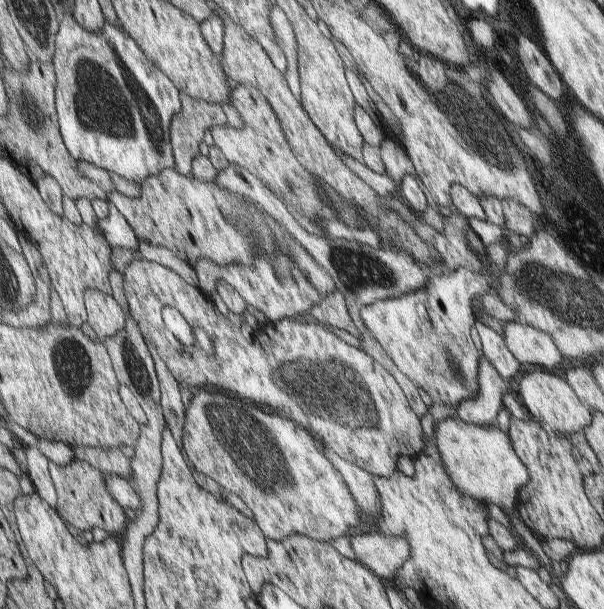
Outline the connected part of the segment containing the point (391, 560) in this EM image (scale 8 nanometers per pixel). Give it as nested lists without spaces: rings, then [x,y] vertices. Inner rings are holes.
[[[383,532],[355,535],[351,538],[351,548],[356,559],[372,568],[381,580],[393,579],[404,560],[410,558],[407,538],[387,536]]]

